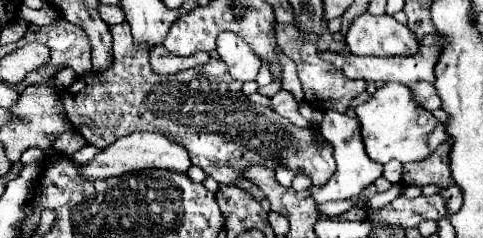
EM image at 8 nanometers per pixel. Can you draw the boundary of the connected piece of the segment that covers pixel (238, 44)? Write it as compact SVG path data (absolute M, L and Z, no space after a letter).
M219 32L217 52L229 66L229 74L235 80L255 80L261 60L255 56L255 52L251 52L251 46L241 36L235 36L233 32Z

